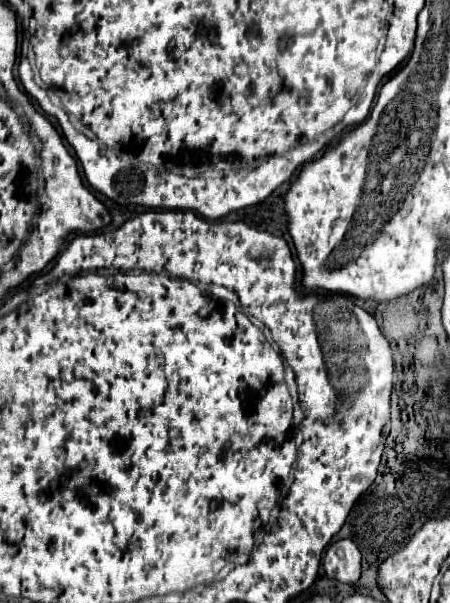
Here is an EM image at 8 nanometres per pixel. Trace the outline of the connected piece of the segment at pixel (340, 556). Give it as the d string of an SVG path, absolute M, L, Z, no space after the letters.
M352 539L334 541L324 553L324 569L330 579L356 583L360 577L360 551Z

